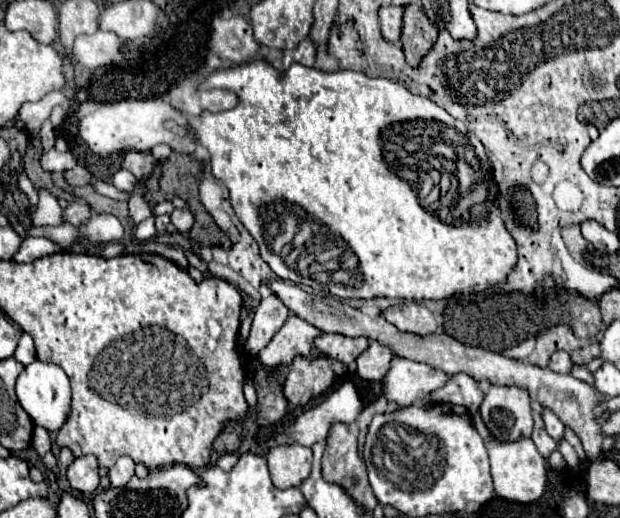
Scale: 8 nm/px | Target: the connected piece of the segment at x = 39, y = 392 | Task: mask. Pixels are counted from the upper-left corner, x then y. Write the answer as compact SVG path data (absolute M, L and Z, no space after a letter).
M31 362L25 366L23 374L17 380L17 398L23 410L31 416L35 426L43 426L47 432L57 432L61 424L69 418L69 400L71 400L71 386L67 374L55 366L45 362Z

